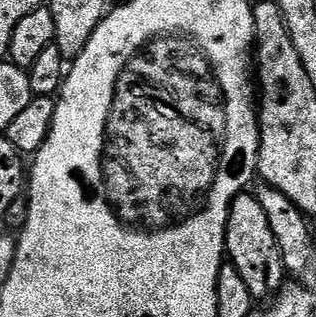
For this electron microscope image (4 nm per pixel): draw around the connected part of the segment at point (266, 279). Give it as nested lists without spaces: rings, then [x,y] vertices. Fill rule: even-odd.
[[[254,193],[238,195],[229,209],[227,218],[226,258],[241,273],[241,281],[249,285],[256,300],[274,296],[285,282],[285,272],[281,261],[281,249],[277,249],[277,237],[273,237],[273,229],[269,229],[269,221],[265,217],[265,209],[261,209],[261,201],[257,201]]]

